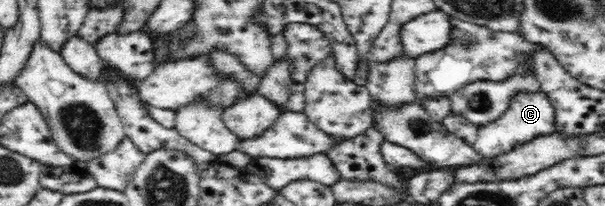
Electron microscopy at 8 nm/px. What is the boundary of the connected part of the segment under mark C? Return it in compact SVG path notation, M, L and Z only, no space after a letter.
M518 92L509 105L509 109L494 123L478 128L473 149L480 155L492 159L541 135L550 135L558 131L558 124L555 123L555 105L552 105L551 97L546 96L544 92Z

